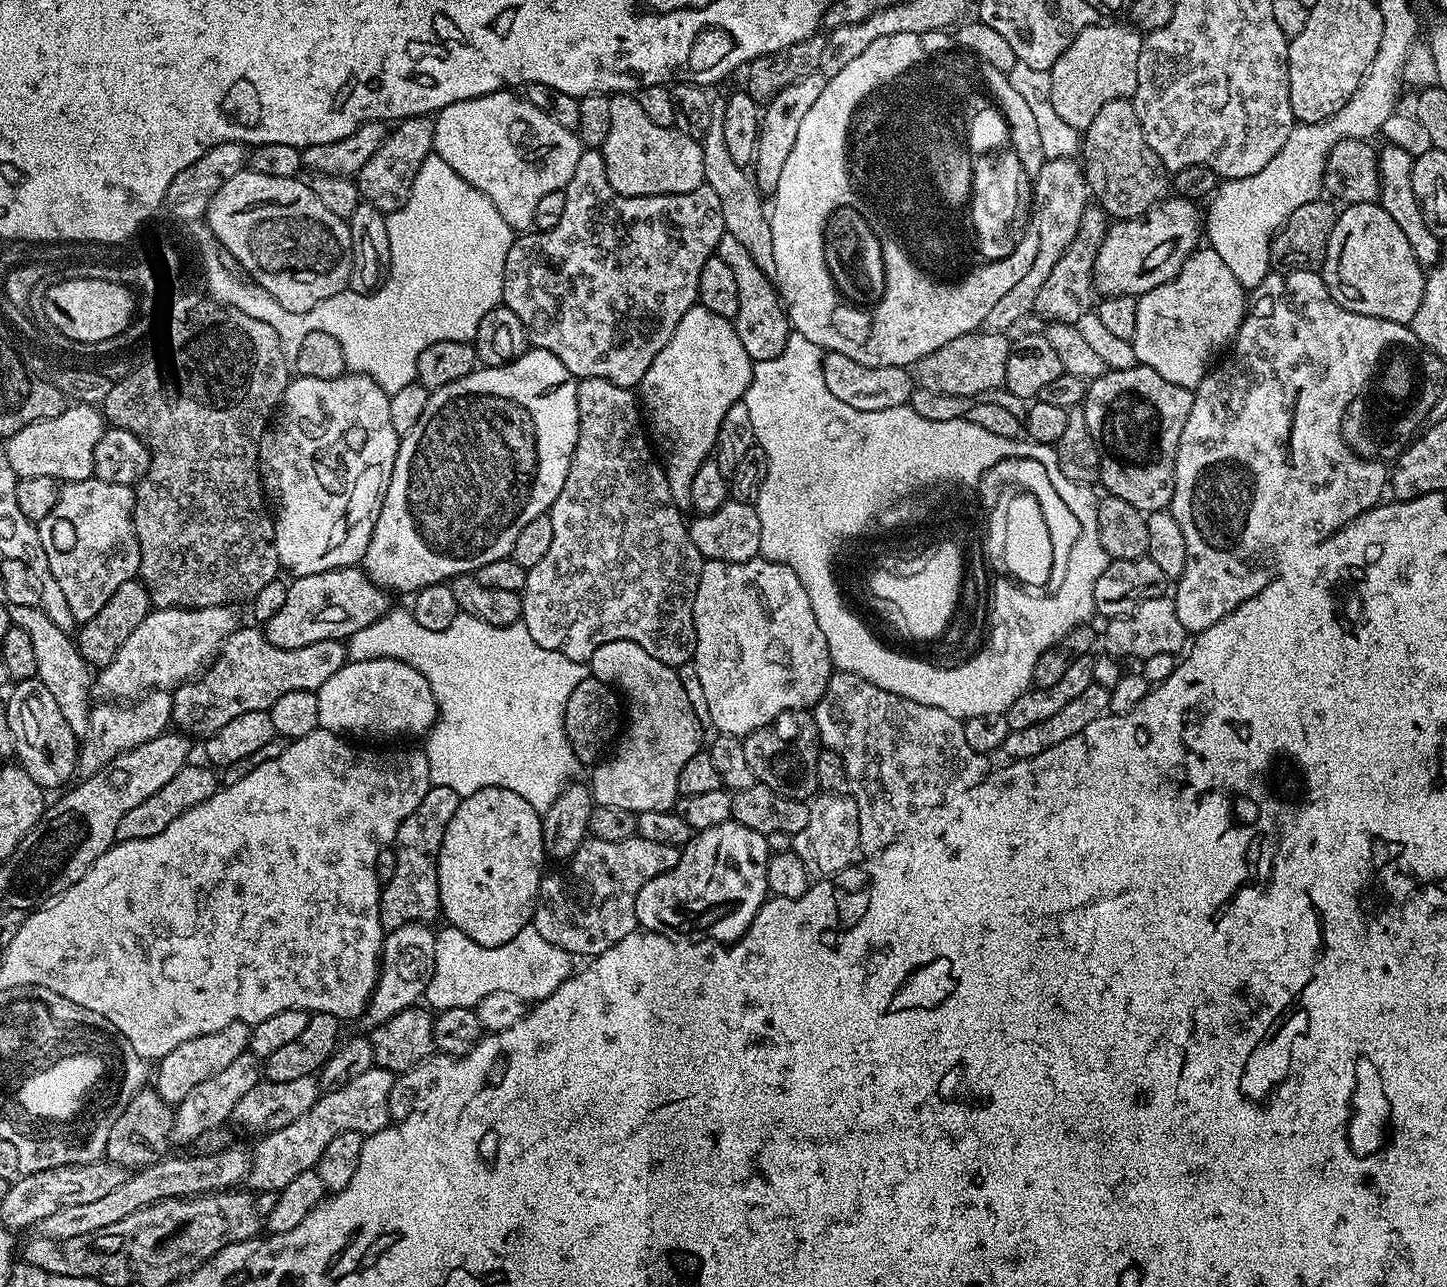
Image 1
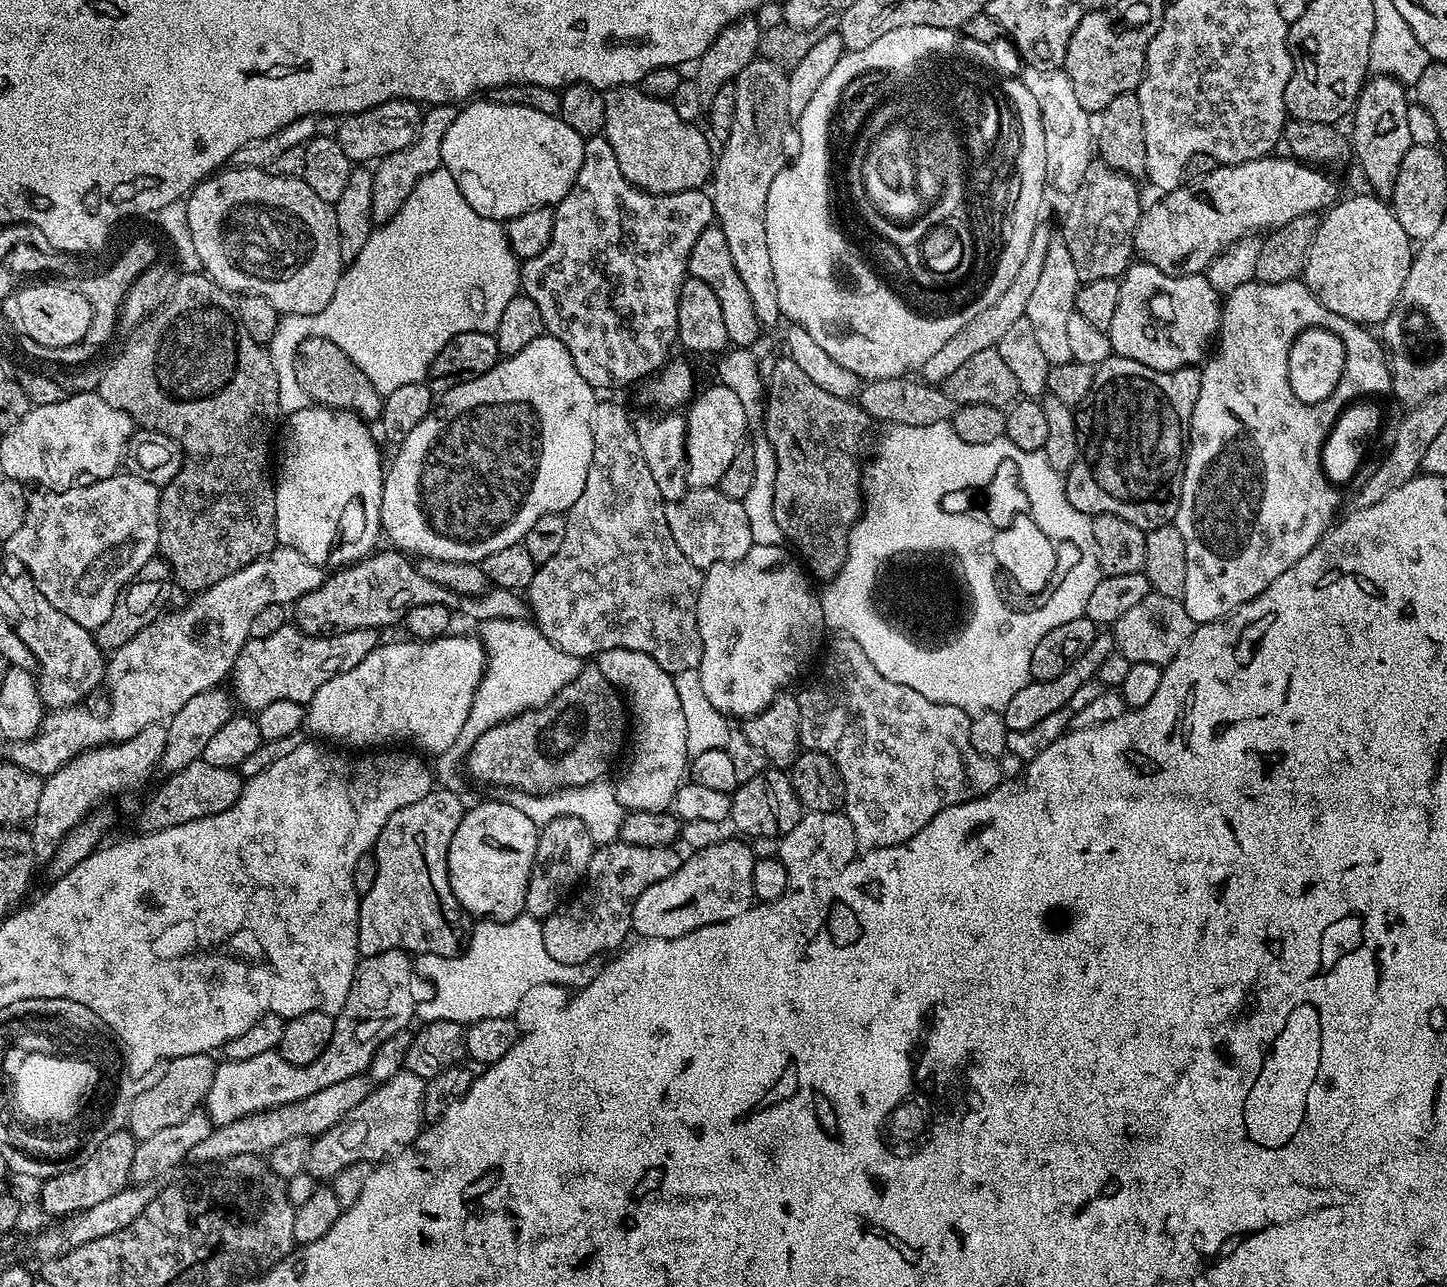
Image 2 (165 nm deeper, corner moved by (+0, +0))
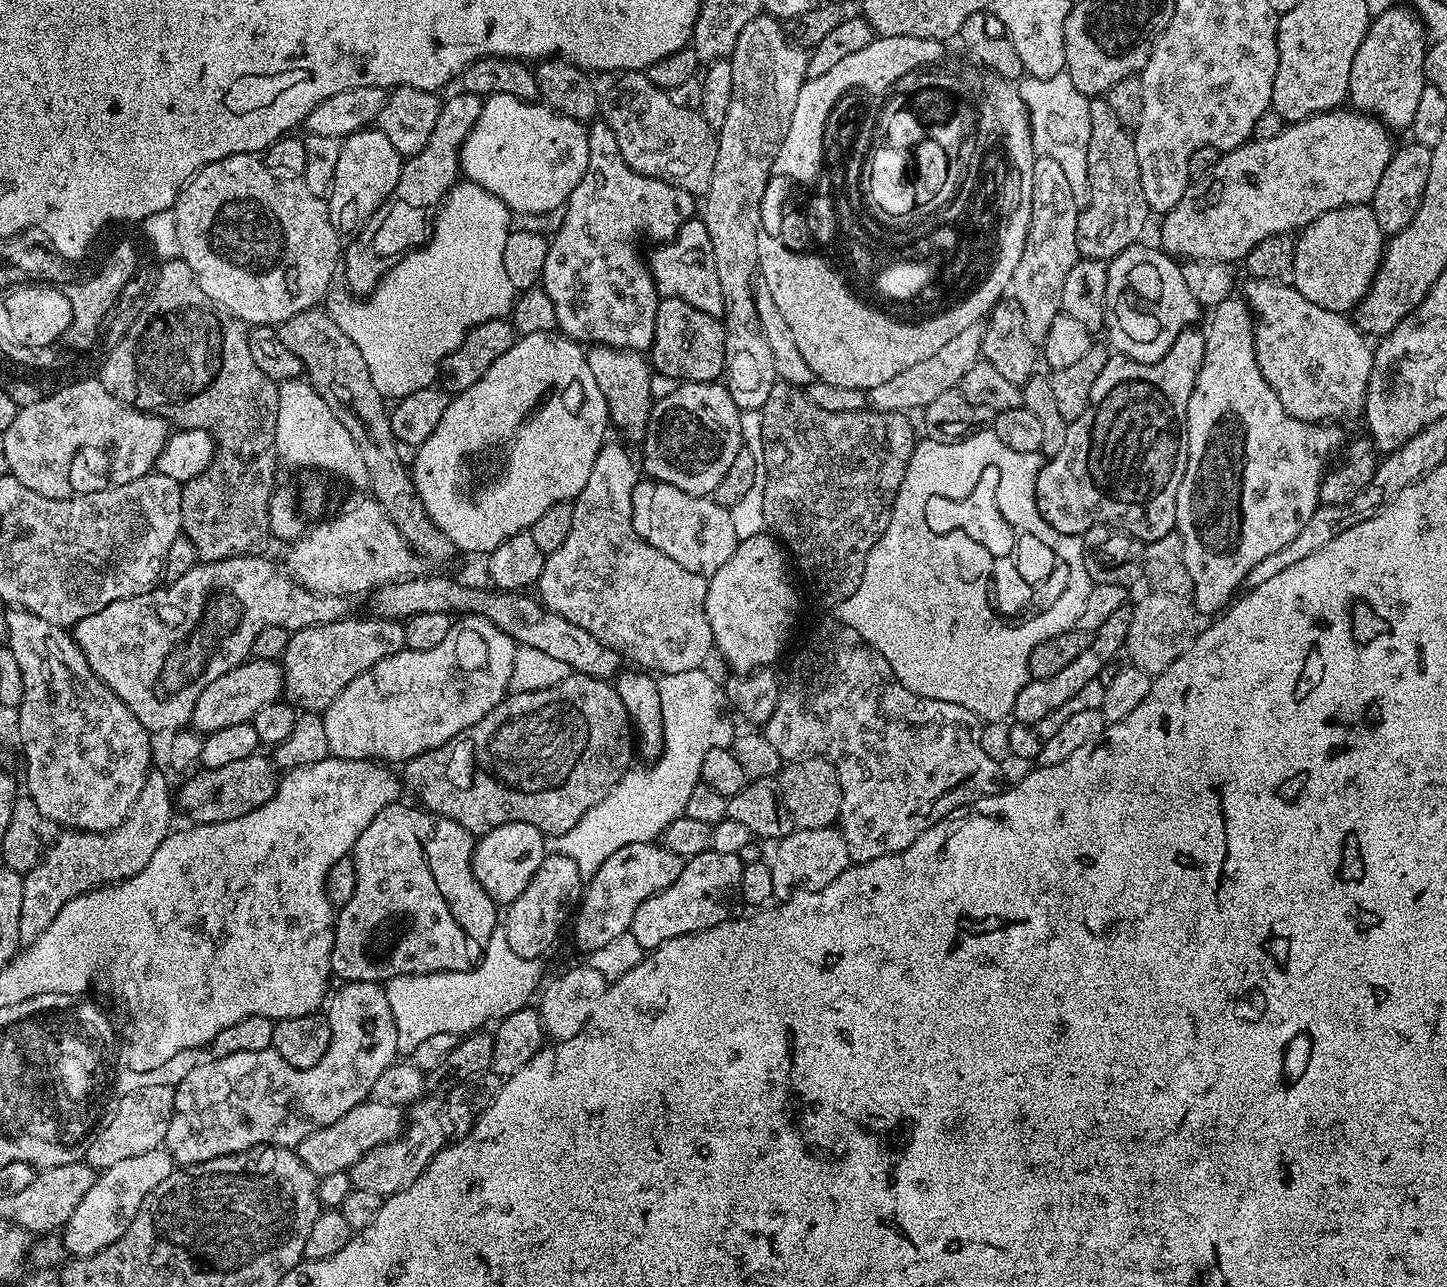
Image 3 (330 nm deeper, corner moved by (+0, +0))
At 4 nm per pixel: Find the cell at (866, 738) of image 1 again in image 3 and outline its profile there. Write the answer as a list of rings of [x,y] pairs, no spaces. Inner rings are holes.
[[[835,618],[824,620],[808,637],[804,640],[804,645],[792,656],[792,665],[788,668],[788,677],[785,675],[780,682],[780,693],[778,694],[778,706],[774,706],[774,714],[762,726],[765,738],[774,745],[774,750],[778,750],[781,761],[787,762],[793,757],[801,756],[822,756],[836,768],[838,782],[842,786],[842,810],[838,821],[838,830],[843,834],[848,851],[848,859],[852,864],[865,864],[874,858],[889,856],[895,852],[906,850],[921,836],[930,826],[937,824],[942,818],[946,818],[964,804],[973,804],[976,800],[981,800],[987,796],[1001,791],[1000,768],[1001,765],[994,758],[989,758],[986,750],[982,750],[980,741],[980,729],[982,721],[966,706],[958,706],[954,702],[942,702],[934,698],[926,698],[906,690],[892,674],[890,662],[878,654],[869,646],[862,634],[858,630],[850,630],[843,622]]]

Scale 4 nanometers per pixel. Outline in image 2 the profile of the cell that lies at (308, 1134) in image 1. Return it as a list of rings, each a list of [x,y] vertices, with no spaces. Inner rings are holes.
[[[407,1070],[377,1083],[372,1093],[362,1098],[362,1102],[358,1102],[358,1106],[354,1106],[354,1110],[350,1110],[346,1118],[311,1141],[306,1171],[315,1176],[317,1181],[328,1182],[339,1172],[346,1170],[346,1166],[380,1162],[407,1148],[416,1141],[425,1123],[425,1087],[425,1080]]]

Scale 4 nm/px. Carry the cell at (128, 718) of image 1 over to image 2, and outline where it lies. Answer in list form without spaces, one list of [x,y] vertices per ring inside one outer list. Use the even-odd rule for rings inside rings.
[[[151,724],[129,740],[101,744],[89,748],[86,752],[80,752],[73,760],[66,761],[54,775],[47,777],[42,786],[38,810],[30,821],[37,861],[51,860],[65,834],[89,812],[103,805],[104,798],[111,792],[124,792],[127,788],[136,788],[139,784],[146,783],[148,775],[157,771],[166,750],[167,733],[164,724]]]

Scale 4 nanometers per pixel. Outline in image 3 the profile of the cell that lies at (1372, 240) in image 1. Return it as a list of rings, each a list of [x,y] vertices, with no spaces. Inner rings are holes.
[[[1345,204],[1311,220],[1295,237],[1295,242],[1290,280],[1302,298],[1314,306],[1322,306],[1322,310],[1348,314],[1364,299],[1372,285],[1380,268],[1386,237],[1368,204]]]

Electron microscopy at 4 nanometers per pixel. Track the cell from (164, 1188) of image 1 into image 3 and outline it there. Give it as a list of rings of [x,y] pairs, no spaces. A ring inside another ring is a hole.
[[[369,1098],[363,1104],[354,1106],[354,1110],[342,1114],[338,1122],[302,1138],[302,1142],[295,1145],[294,1150],[300,1161],[319,1178],[326,1174],[347,1172],[354,1162],[361,1160],[370,1150],[398,1139],[405,1128],[406,1116],[401,1109]]]

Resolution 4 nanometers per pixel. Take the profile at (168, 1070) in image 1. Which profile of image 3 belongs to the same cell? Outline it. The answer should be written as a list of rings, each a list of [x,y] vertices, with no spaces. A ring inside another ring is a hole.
[[[147,1086],[133,1093],[123,1094],[116,1113],[116,1120],[94,1138],[86,1157],[91,1168],[103,1170],[114,1166],[114,1162],[123,1162],[126,1158],[134,1158],[134,1154],[146,1154],[146,1150],[161,1147],[166,1138],[166,1130],[170,1126],[170,1118],[174,1110],[176,1089],[172,1086]]]

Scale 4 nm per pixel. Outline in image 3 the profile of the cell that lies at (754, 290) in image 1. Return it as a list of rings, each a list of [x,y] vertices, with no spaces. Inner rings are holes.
[[[703,219],[686,221],[680,225],[673,240],[657,243],[653,248],[656,249],[652,252],[652,260],[650,256],[650,267],[661,297],[682,298],[682,302],[690,302],[690,306],[698,306],[698,310],[706,310],[706,314],[723,317],[722,282],[718,282],[714,246]]]

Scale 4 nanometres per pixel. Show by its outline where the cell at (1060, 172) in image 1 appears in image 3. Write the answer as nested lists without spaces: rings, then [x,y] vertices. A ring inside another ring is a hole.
[[[971,324],[966,330],[961,330],[956,337],[950,338],[946,346],[942,346],[930,358],[922,358],[922,362],[914,362],[914,366],[906,366],[906,370],[894,374],[886,382],[867,389],[867,403],[878,412],[903,412],[912,414],[912,411],[923,410],[934,402],[946,390],[957,387],[966,370],[974,366],[982,356],[982,338],[984,324]]]

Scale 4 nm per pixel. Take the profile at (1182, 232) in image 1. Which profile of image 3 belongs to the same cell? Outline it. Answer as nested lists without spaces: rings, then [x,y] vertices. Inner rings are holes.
[[[1359,110],[1344,111],[1319,112],[1317,116],[1311,116],[1305,120],[1298,120],[1281,127],[1278,138],[1262,138],[1261,140],[1253,138],[1240,148],[1234,148],[1230,152],[1223,153],[1215,168],[1208,175],[1193,179],[1182,194],[1182,198],[1178,198],[1176,205],[1168,212],[1163,213],[1161,220],[1164,221],[1160,224],[1159,247],[1173,258],[1185,256],[1185,261],[1188,262],[1211,262],[1213,264],[1240,262],[1250,254],[1250,250],[1254,250],[1254,246],[1258,242],[1262,242],[1262,238],[1270,238],[1279,232],[1291,233],[1292,228],[1303,230],[1311,220],[1316,220],[1330,210],[1338,210],[1345,204],[1368,204],[1378,186],[1378,178],[1382,178],[1382,170],[1386,170],[1386,166],[1392,157],[1394,151],[1393,133],[1371,114],[1365,114]]]

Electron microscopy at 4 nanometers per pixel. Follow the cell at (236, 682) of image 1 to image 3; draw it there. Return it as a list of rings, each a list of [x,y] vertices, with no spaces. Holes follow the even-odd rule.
[[[345,618],[335,620],[333,624],[319,624],[303,628],[291,633],[288,637],[288,645],[282,657],[282,667],[284,670],[284,690],[283,699],[297,710],[306,712],[323,713],[325,708],[358,678],[370,666],[382,662],[382,658],[390,658],[394,654],[405,651],[404,647],[404,626],[399,620],[382,620],[371,618],[372,620],[352,620]]]

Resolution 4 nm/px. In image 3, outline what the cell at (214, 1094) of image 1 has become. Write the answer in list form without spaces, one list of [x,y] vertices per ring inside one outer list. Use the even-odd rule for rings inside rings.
[[[161,1146],[146,1150],[146,1154],[134,1154],[123,1162],[114,1162],[114,1166],[103,1169],[97,1175],[94,1186],[86,1192],[86,1198],[78,1204],[78,1210],[69,1218],[62,1229],[64,1247],[73,1257],[92,1256],[98,1250],[110,1246],[122,1238],[130,1222],[138,1214],[146,1194],[158,1186],[174,1170],[174,1161],[168,1149]]]

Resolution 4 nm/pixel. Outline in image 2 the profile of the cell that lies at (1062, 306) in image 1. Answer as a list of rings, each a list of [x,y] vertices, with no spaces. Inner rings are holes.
[[[1093,159],[1086,170],[1086,178],[1082,178],[1082,186],[1071,193],[1068,213],[1064,216],[1064,233],[1062,239],[1066,250],[1070,250],[1070,258],[1074,258],[1078,278],[1082,282],[1097,280],[1098,278],[1119,278],[1134,260],[1134,237],[1136,227],[1140,221],[1142,203],[1140,192],[1136,189],[1137,181],[1131,176],[1114,170],[1103,160]]]

